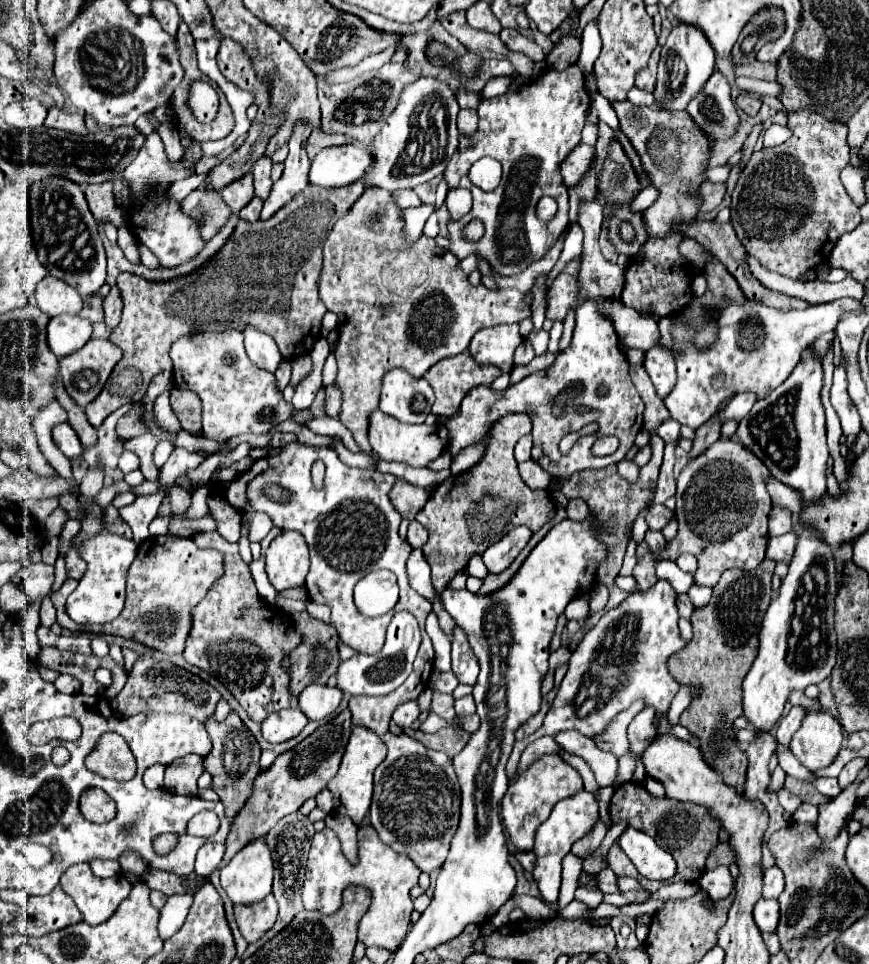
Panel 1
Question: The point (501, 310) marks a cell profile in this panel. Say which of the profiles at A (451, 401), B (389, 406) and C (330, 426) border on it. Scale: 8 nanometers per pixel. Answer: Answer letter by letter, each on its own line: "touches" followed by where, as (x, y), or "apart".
A: touches (441, 359)
B: touches (391, 370)
C: touches (350, 433)

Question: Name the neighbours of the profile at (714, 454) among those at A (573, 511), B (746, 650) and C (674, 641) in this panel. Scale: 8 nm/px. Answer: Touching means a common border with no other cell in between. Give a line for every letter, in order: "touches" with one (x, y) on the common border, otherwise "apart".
A: apart
B: touches (738, 568)
C: touches (649, 587)

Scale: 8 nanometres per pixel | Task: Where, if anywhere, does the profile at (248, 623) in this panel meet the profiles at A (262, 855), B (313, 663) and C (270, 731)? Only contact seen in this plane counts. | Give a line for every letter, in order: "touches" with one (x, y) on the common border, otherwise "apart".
A: apart
B: touches (298, 633)
C: touches (279, 709)

